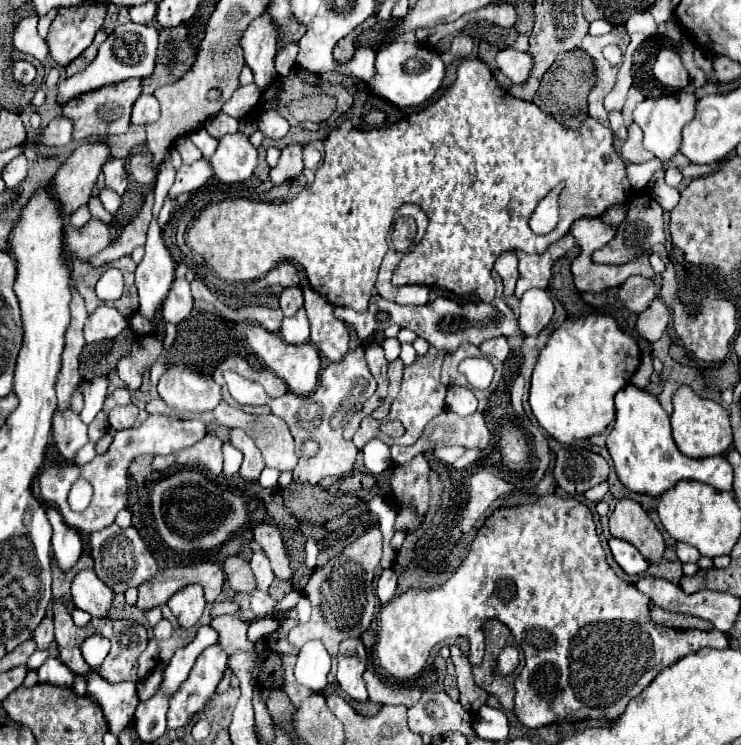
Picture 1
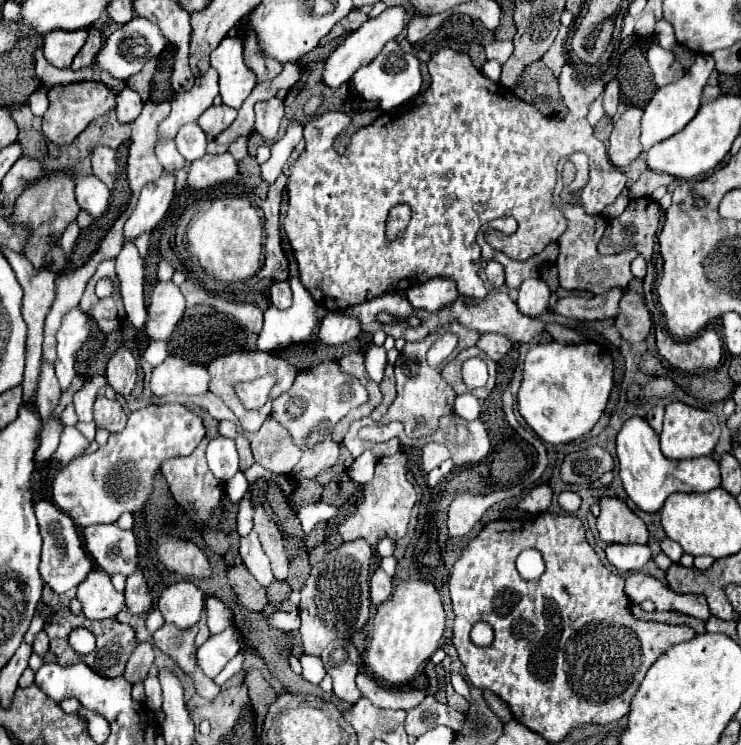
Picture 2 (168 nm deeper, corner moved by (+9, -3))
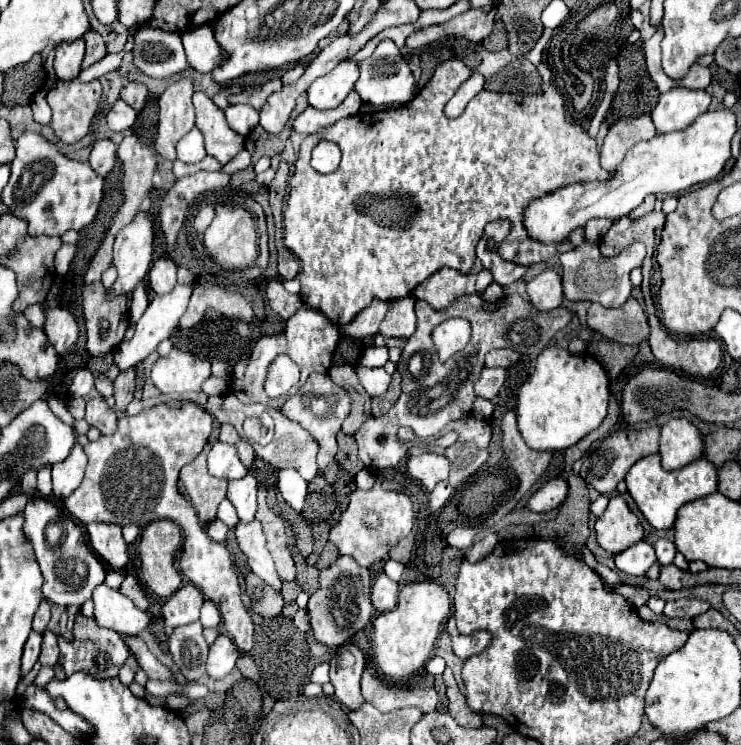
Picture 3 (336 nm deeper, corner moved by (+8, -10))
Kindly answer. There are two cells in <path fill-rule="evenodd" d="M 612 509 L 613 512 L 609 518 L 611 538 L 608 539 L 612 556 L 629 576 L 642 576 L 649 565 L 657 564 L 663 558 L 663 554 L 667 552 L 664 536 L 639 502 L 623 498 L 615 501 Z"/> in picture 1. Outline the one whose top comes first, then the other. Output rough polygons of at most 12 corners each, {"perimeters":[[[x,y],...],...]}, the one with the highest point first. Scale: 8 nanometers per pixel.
{"perimeters":[[[615,501],[611,537],[657,564],[666,542],[641,504]],[[611,537],[615,562],[629,576],[642,576],[649,560],[630,542]]]}

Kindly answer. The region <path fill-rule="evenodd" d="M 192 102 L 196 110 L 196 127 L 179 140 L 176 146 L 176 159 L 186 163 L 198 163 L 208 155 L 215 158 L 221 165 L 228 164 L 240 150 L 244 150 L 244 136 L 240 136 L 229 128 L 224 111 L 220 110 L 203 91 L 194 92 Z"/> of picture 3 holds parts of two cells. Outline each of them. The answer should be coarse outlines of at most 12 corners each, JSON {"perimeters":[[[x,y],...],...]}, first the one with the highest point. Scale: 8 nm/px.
{"perimeters":[[[194,92],[196,127],[206,153],[228,164],[244,150],[244,136],[229,128],[224,111]],[[190,130],[176,146],[176,159],[201,162],[207,155],[203,133]]]}

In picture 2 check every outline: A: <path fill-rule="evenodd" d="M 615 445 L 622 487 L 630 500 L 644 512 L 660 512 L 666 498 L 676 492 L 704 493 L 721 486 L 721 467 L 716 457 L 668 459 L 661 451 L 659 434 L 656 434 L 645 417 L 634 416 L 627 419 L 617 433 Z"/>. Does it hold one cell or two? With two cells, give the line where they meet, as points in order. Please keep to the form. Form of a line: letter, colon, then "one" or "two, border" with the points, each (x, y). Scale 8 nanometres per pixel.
A: one

